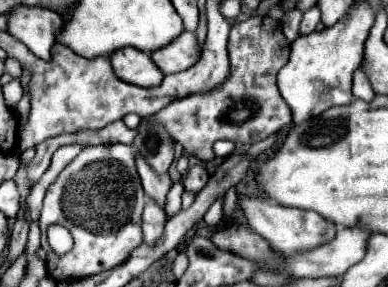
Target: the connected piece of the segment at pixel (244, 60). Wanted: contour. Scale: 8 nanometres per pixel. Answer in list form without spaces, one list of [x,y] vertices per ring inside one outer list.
[[[257,16],[235,24],[229,32],[227,50],[231,72],[221,86],[215,86],[205,94],[191,94],[175,100],[159,110],[159,114],[141,120],[141,124],[161,124],[167,132],[171,132],[175,142],[201,162],[213,160],[213,142],[217,140],[255,144],[293,124],[291,110],[277,88],[277,72],[289,60],[289,42],[281,32],[281,22],[269,16]]]

